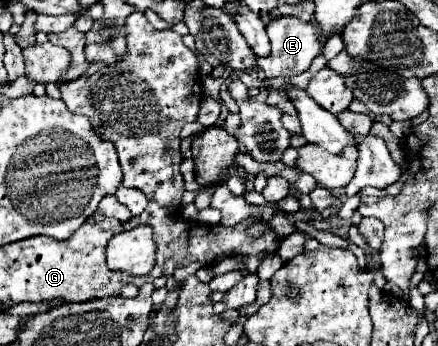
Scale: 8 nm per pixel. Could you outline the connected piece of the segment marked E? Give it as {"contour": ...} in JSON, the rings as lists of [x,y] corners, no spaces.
{"contour":[[[279,16],[267,24],[267,36],[271,42],[271,54],[267,58],[259,58],[259,66],[267,78],[285,78],[299,74],[311,66],[311,62],[323,52],[325,38],[321,36],[321,28],[309,20],[301,20],[297,16]]]}

